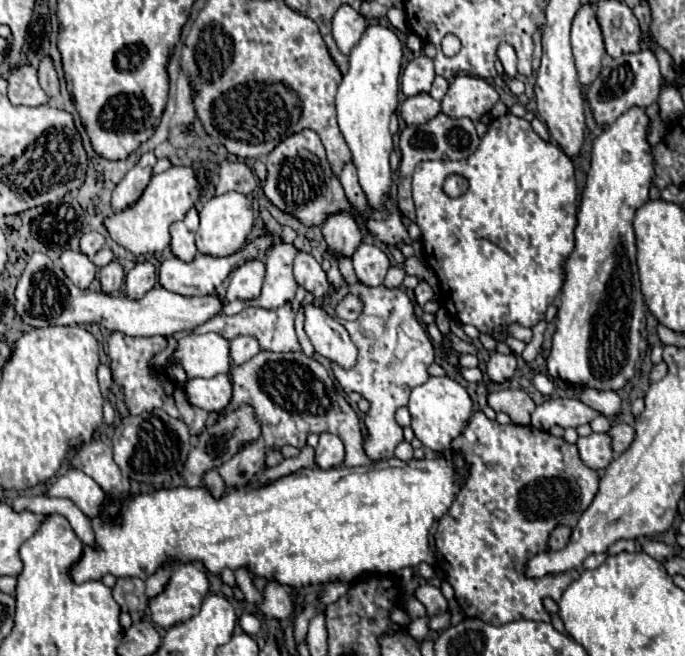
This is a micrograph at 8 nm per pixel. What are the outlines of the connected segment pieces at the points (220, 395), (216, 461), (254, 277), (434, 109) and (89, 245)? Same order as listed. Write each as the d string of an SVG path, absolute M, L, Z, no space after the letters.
M218 374L214 378L194 378L188 380L186 398L192 406L206 412L220 412L228 406L232 398L232 386L228 374Z
M242 406L240 410L224 416L222 420L214 422L210 428L206 428L194 442L194 448L190 450L190 456L186 460L186 468L184 468L184 484L186 486L200 486L202 484L202 476L206 470L212 470L216 466L220 466L222 462L230 460L236 452L238 446L244 442L252 442L254 438L260 436L260 424L254 416L254 410L250 406Z
M248 260L238 266L238 270L232 274L230 286L226 290L226 300L232 302L236 298L256 298L260 294L262 282L264 282L264 260Z
M418 94L404 100L404 104L400 106L400 114L408 126L426 124L436 114L440 114L440 102L430 94Z
M86 232L86 234L80 238L80 250L82 250L82 254L86 254L88 258L92 258L102 246L104 246L104 238L102 238L98 232Z

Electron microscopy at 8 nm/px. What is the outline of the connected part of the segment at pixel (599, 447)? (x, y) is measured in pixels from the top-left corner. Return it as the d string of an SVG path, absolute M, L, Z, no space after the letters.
M590 434L586 438L578 438L576 448L580 452L580 460L592 470L604 470L614 458L608 434Z

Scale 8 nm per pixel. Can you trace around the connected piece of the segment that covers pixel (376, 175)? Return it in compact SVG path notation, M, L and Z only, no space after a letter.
M370 24L362 40L352 48L348 74L342 78L336 94L338 126L352 152L352 162L358 168L358 182L366 194L368 206L380 210L392 188L392 170L390 170L390 150L392 134L388 130L390 114L398 106L398 76L402 62L402 44L398 36L378 24Z

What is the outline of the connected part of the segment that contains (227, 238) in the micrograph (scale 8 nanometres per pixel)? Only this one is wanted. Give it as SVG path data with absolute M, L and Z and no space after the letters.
M226 192L222 196L212 196L206 204L200 206L200 228L196 232L196 248L200 254L208 254L214 258L230 256L238 252L254 226L254 210L252 202L238 192Z

